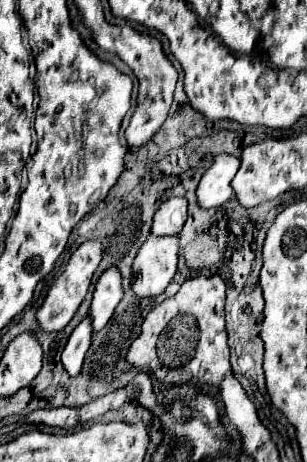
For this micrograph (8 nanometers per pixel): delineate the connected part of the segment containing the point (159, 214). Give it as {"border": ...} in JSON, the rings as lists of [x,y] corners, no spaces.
{"border":[[[172,197],[154,213],[154,221],[150,227],[150,235],[154,237],[166,237],[166,235],[178,235],[186,223],[186,199],[184,197]]]}

